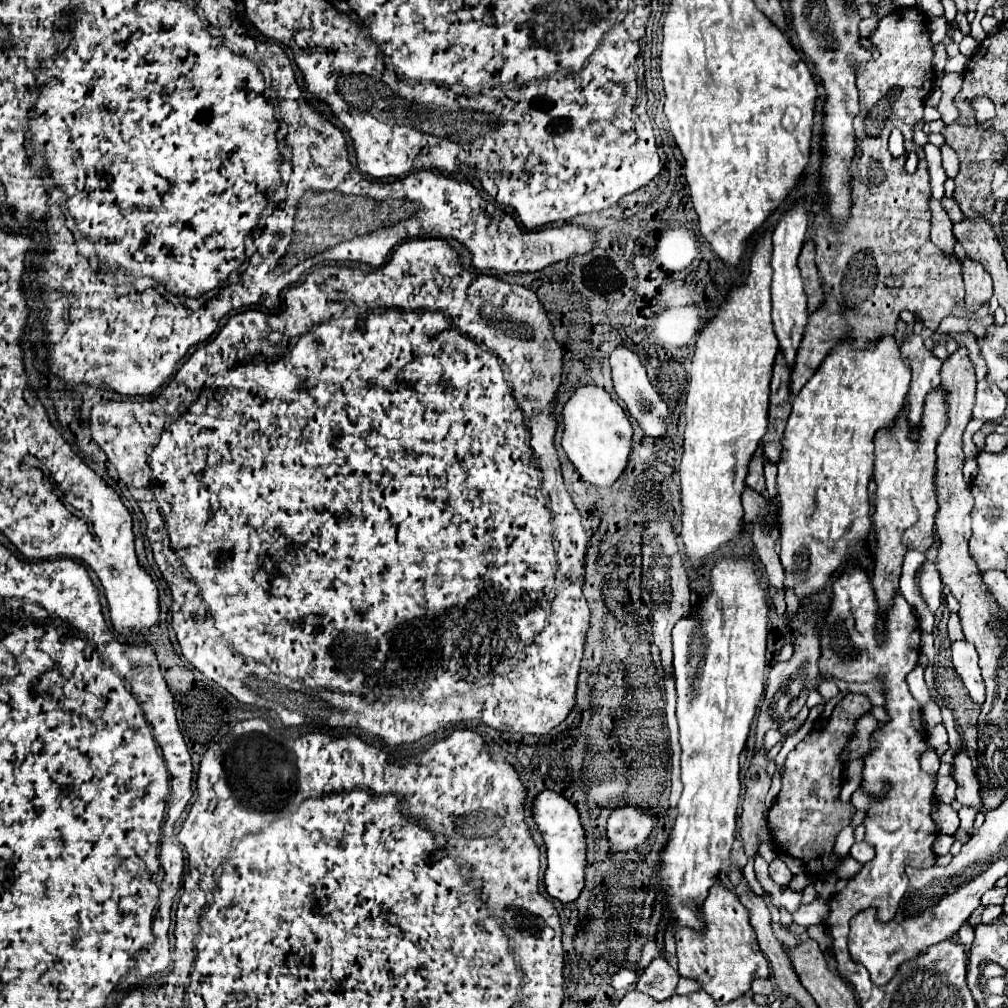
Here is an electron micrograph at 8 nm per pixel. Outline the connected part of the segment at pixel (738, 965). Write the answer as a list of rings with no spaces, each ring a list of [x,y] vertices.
[[[716,883],[710,889],[710,895],[704,903],[704,915],[708,923],[706,935],[694,933],[692,929],[686,927],[676,929],[680,963],[678,973],[682,977],[698,981],[702,991],[706,991],[716,1001],[716,1005],[724,1005],[750,991],[754,979],[768,979],[770,965],[764,953],[758,949],[758,941],[748,921],[748,913],[744,905],[738,901],[736,893],[728,891],[722,883]]]

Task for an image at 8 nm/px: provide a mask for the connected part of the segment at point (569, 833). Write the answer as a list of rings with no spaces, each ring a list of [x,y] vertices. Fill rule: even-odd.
[[[544,791],[534,801],[534,819],[548,847],[548,871],[546,871],[546,891],[550,897],[562,903],[572,903],[580,897],[584,887],[584,867],[586,867],[586,837],[580,823],[576,807],[560,797],[558,793]]]

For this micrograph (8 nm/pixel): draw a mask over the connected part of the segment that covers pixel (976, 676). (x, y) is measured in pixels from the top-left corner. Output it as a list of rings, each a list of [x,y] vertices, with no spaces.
[[[968,641],[952,643],[952,661],[954,661],[956,673],[964,681],[964,687],[968,689],[972,703],[982,705],[982,701],[986,699],[986,693],[984,693],[984,681],[980,675],[978,655],[976,655],[974,645],[970,645]]]

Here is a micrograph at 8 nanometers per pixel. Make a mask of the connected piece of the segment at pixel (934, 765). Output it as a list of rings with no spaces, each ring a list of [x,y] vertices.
[[[931,749],[925,752],[920,760],[921,768],[928,774],[934,775],[940,767],[940,758],[936,751]]]

